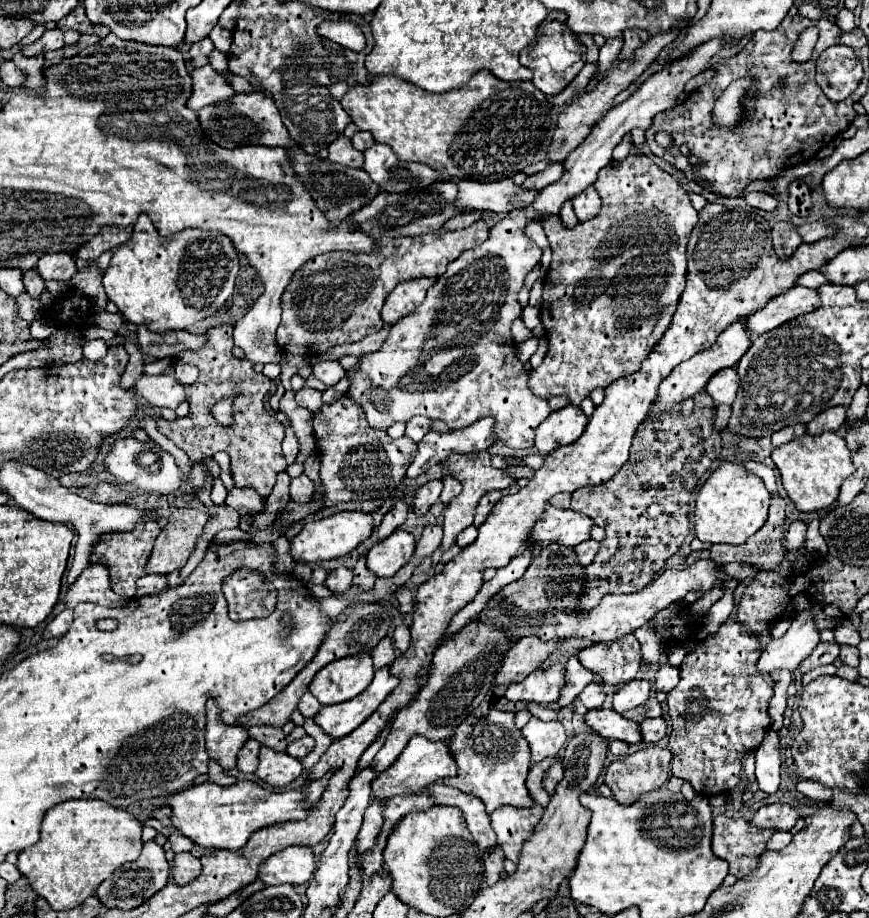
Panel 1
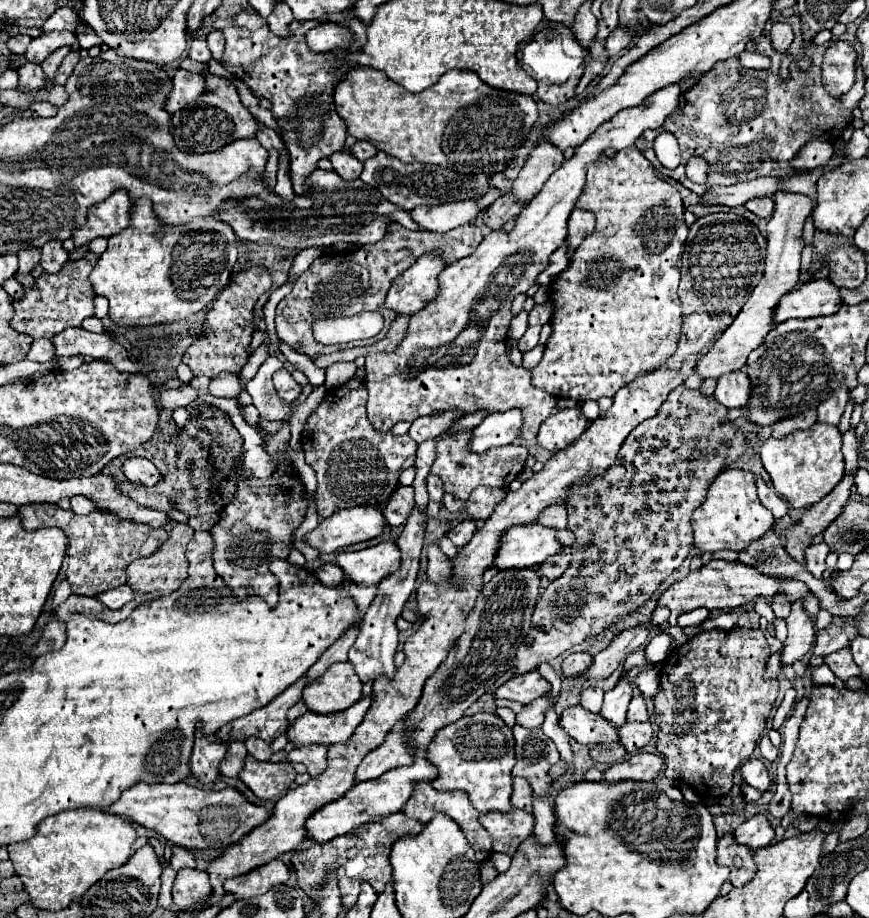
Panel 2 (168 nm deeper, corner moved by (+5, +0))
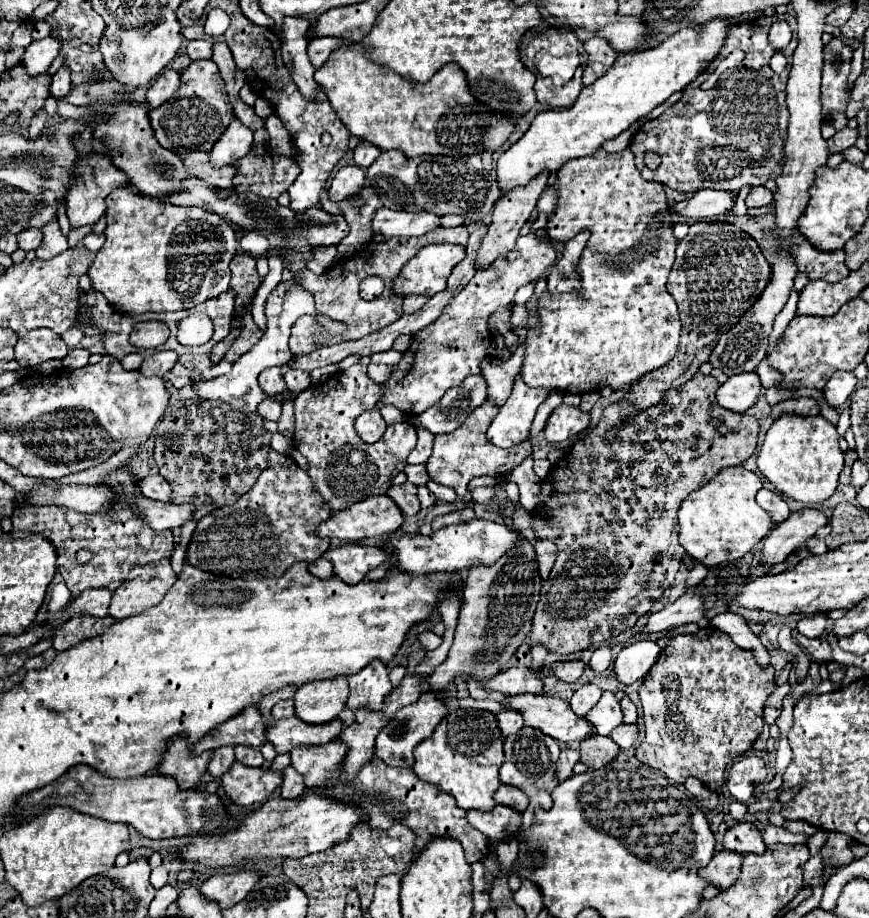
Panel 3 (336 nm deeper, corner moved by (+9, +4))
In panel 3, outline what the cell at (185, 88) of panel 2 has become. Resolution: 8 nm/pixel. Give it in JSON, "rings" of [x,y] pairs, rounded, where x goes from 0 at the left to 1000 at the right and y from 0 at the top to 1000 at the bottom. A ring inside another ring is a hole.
{"rings":[[[199,75],[188,77],[176,88],[176,93],[171,95],[171,99],[169,99],[169,112],[174,117],[183,117],[185,112],[194,110],[204,101],[204,95],[208,95],[208,82],[204,77],[199,77]]]}

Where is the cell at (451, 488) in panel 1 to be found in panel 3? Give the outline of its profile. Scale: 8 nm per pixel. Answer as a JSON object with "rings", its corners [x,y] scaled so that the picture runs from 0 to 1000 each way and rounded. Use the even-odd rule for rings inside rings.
{"rings":[[[468,507],[464,513],[468,517],[468,524],[475,528],[491,528],[491,524],[494,524],[489,507]]]}

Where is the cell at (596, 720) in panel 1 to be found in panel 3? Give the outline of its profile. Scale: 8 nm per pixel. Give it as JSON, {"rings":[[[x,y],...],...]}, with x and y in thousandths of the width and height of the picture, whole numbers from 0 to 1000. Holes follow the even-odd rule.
{"rings":[[[593,757],[583,761],[583,770],[602,779],[606,792],[616,792],[641,807],[671,807],[682,801],[682,790],[673,781],[664,781],[655,766],[629,757]]]}

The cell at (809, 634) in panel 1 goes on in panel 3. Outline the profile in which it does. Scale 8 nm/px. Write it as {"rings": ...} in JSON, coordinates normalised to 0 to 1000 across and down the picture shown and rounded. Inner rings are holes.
{"rings":[[[940,668],[940,670],[926,670],[924,674],[917,676],[917,687],[926,694],[945,694],[952,685],[952,674],[947,668]]]}

